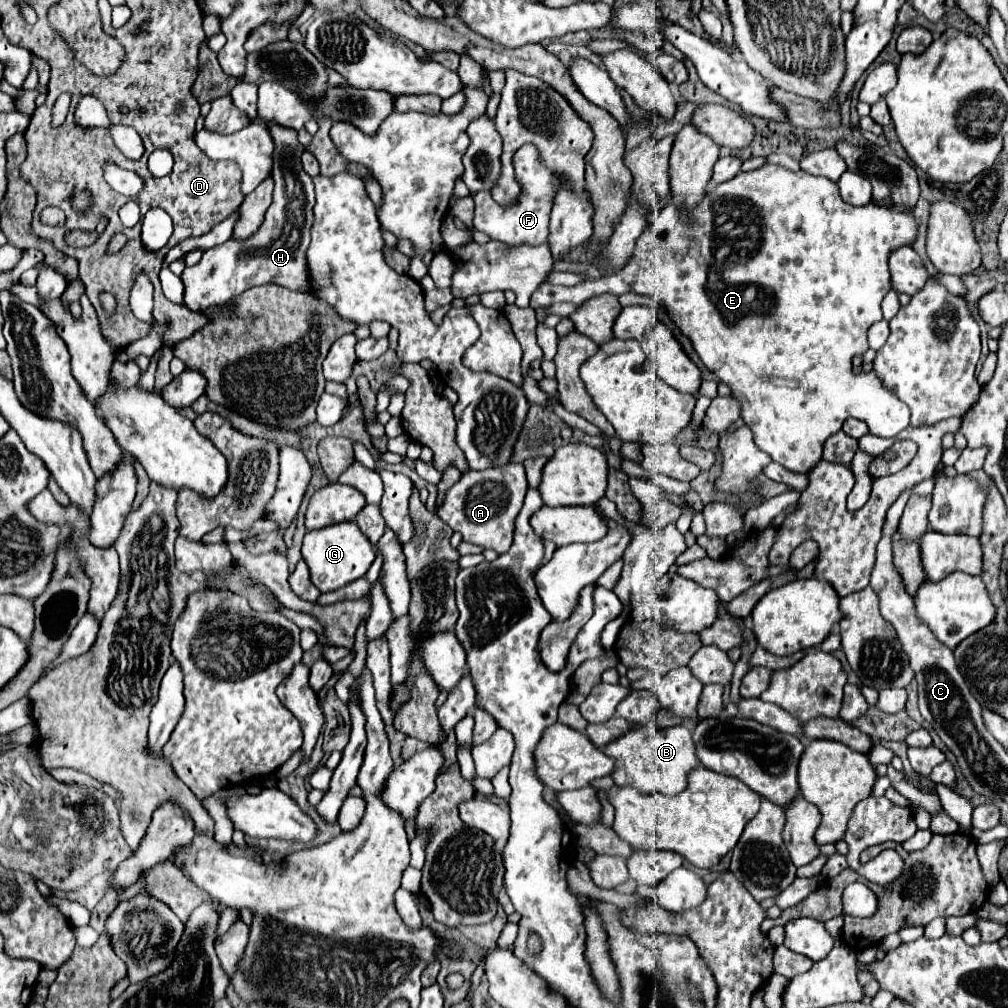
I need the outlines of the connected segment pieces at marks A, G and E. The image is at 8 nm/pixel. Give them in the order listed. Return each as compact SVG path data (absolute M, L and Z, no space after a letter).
M509 463L485 471L469 471L459 479L459 483L455 483L447 491L445 503L441 505L437 515L453 531L459 531L463 535L463 541L481 545L485 549L493 549L497 553L505 553L513 543L515 517L523 507L525 493L527 477L521 463Z
M345 521L341 525L329 525L319 531L307 531L303 541L303 559L309 565L313 585L321 593L329 593L363 577L375 559L375 551L367 537L361 533L359 525L355 521Z
M763 165L761 169L747 171L747 173L737 173L731 181L721 183L715 187L715 205L712 205L712 195L705 195L702 201L688 215L689 221L685 223L685 217L681 217L681 210L675 208L672 203L661 209L658 215L650 216L649 223L645 227L645 233L637 241L637 255L625 269L605 275L599 281L585 281L575 287L559 287L551 283L543 283L535 289L531 297L531 307L537 309L541 305L551 305L551 303L561 303L561 301L571 301L571 303L583 303L595 295L603 293L613 293L613 295L623 295L629 291L635 291L639 295L655 297L661 301L665 307L667 315L671 321L679 327L679 331L691 339L695 353L703 361L703 365L715 373L723 383L727 383L733 391L733 397L737 397L743 405L741 417L749 425L749 429L755 435L755 443L759 445L761 451L765 451L773 461L783 465L785 469L793 473L809 473L813 465L821 461L823 455L823 443L841 429L843 421L849 418L856 418L864 421L869 427L869 432L879 437L895 437L901 433L905 427L909 427L909 407L889 389L885 389L883 381L877 379L879 375L872 370L870 372L855 373L851 369L851 359L855 355L861 355L869 349L867 343L867 331L873 323L881 319L881 301L891 289L891 273L889 273L889 255L897 251L899 247L909 247L917 239L917 229L919 223L913 217L913 213L901 213L895 209L879 207L879 205L849 205L841 199L837 183L829 181L827 177L815 177L805 171L789 171L779 165Z

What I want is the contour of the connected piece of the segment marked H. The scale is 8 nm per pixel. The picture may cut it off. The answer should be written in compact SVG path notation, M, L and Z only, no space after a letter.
M269 125L273 143L275 143L275 163L273 163L273 181L275 181L275 189L273 189L273 203L267 209L265 221L261 225L261 229L251 235L247 241L225 241L225 245L213 247L209 251L203 253L203 259L193 265L193 267L185 267L181 281L185 285L185 307L189 307L191 311L203 311L209 305L223 305L227 303L231 297L237 297L237 293L243 293L249 287L255 285L265 285L269 281L285 285L289 289L297 289L297 291L309 291L311 289L311 275L309 275L309 267L307 267L307 247L309 247L309 237L311 237L311 225L313 225L313 207L315 207L315 191L313 191L313 181L309 175L303 173L301 169L301 153L303 153L303 145L297 141L295 131L291 129L281 129L279 125Z

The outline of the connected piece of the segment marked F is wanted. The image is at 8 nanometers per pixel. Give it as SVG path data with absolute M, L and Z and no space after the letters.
M523 145L513 155L513 167L515 167L515 179L521 185L521 193L511 205L499 205L491 199L489 191L479 191L475 195L475 229L493 229L493 239L503 241L507 245L541 245L547 243L549 237L549 213L553 209L553 197L555 197L555 175L549 167L541 163L539 151L535 145Z

